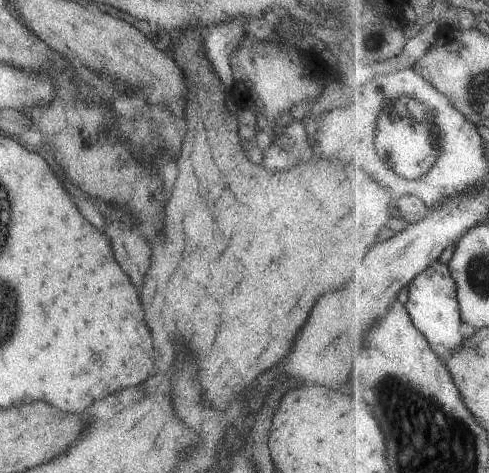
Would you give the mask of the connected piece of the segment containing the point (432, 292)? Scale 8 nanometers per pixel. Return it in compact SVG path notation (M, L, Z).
M438 261L416 278L410 286L407 307L416 326L424 331L426 338L437 350L452 353L463 348L468 339L464 332L459 286L449 264Z

